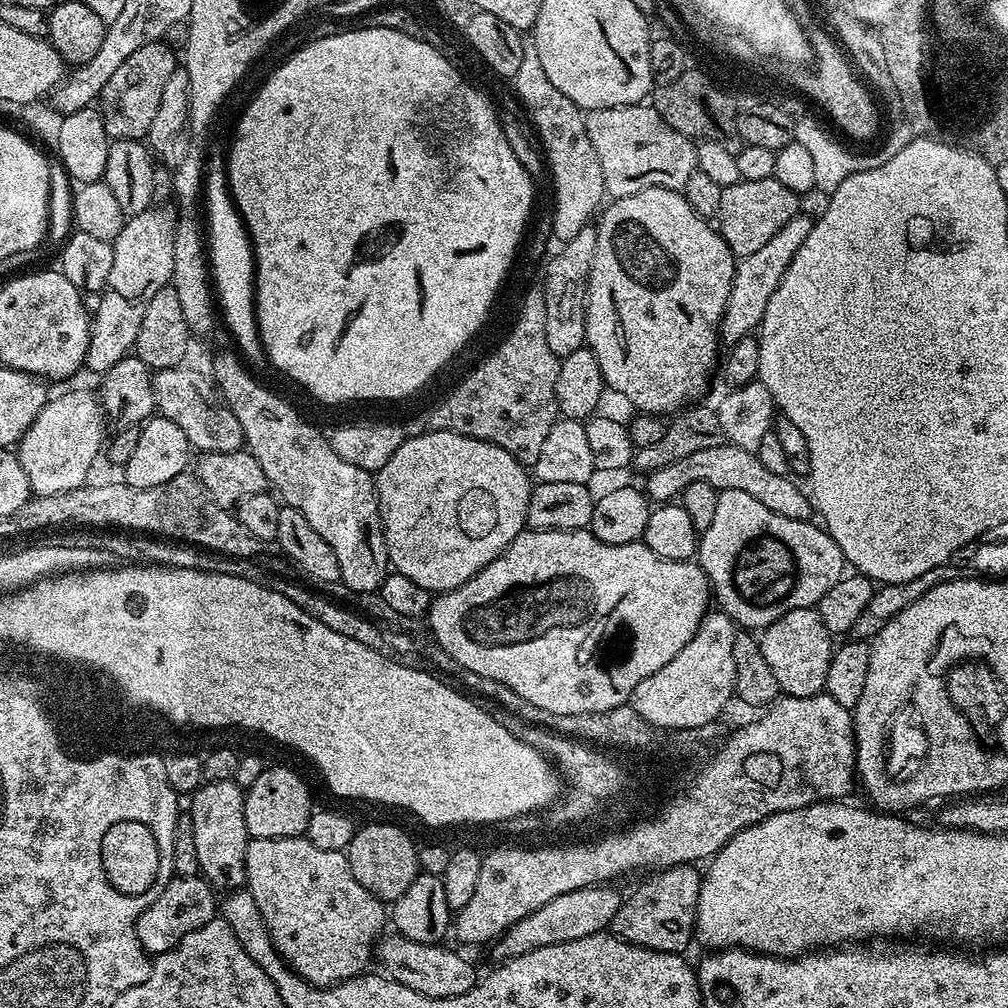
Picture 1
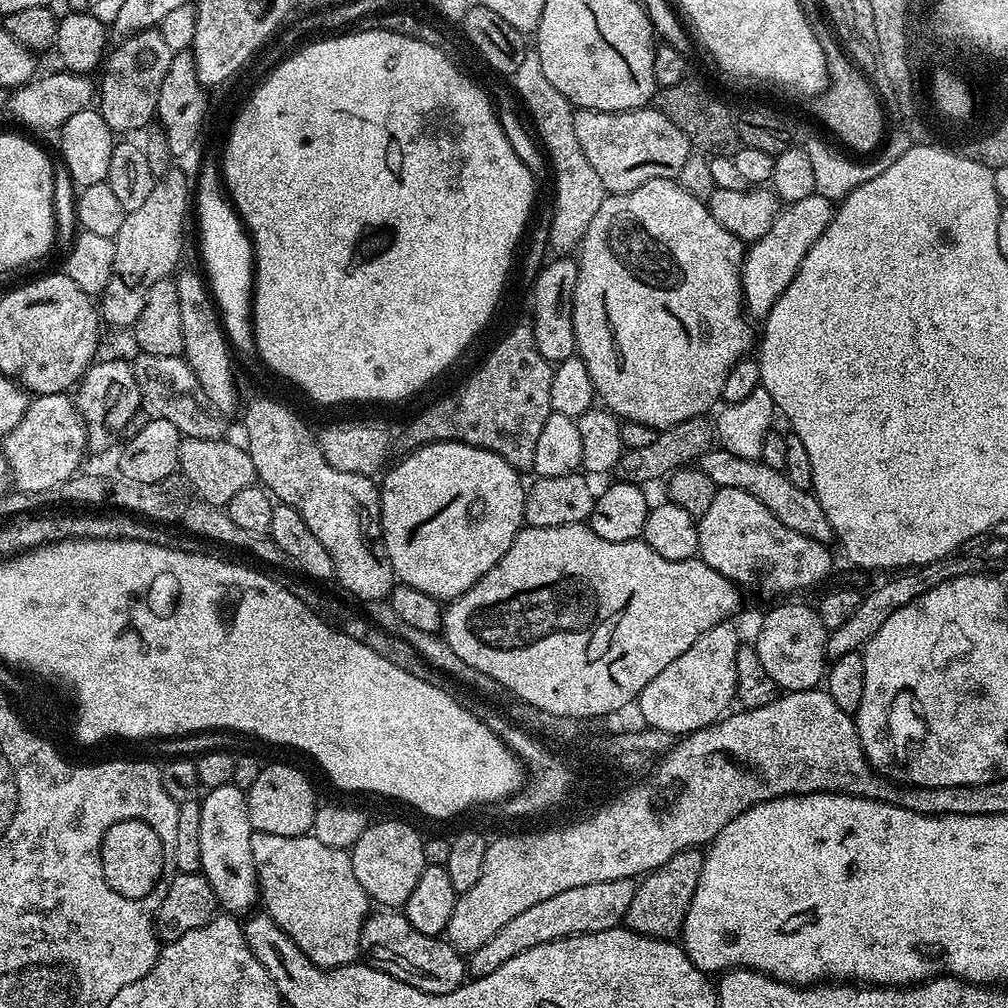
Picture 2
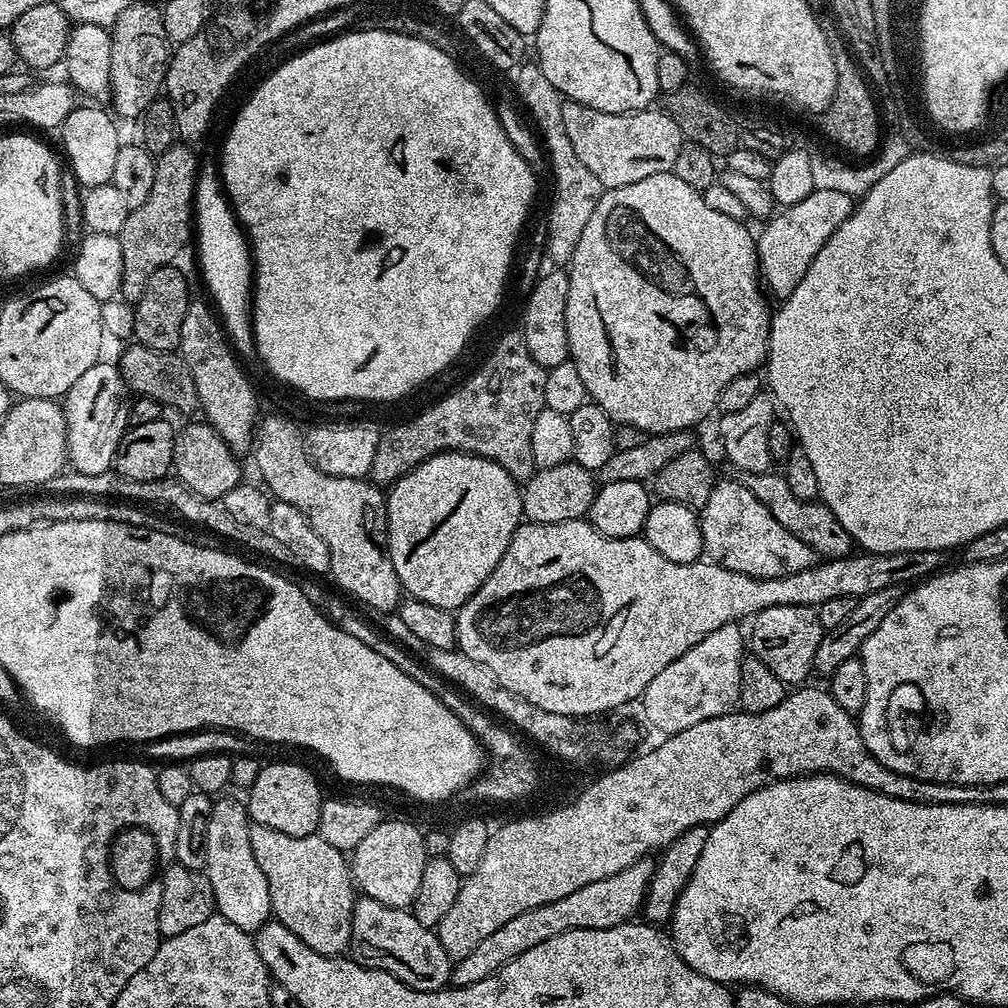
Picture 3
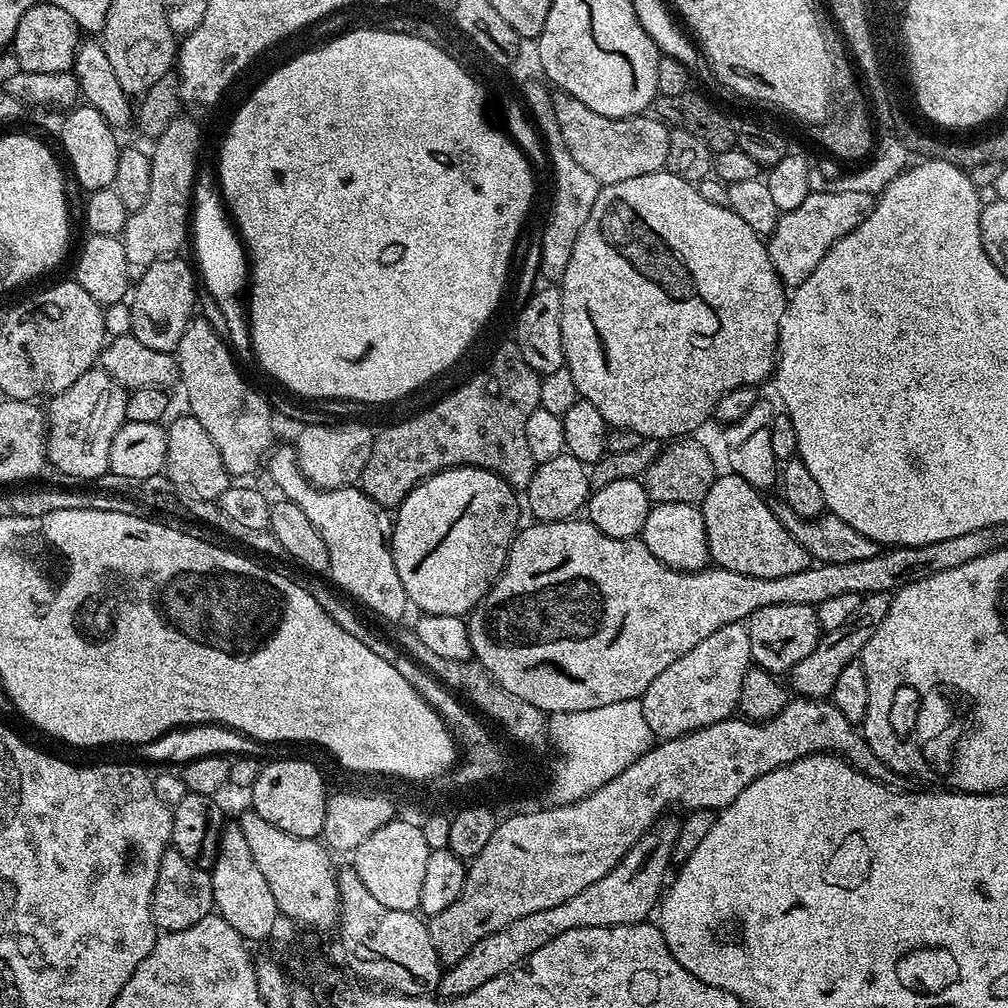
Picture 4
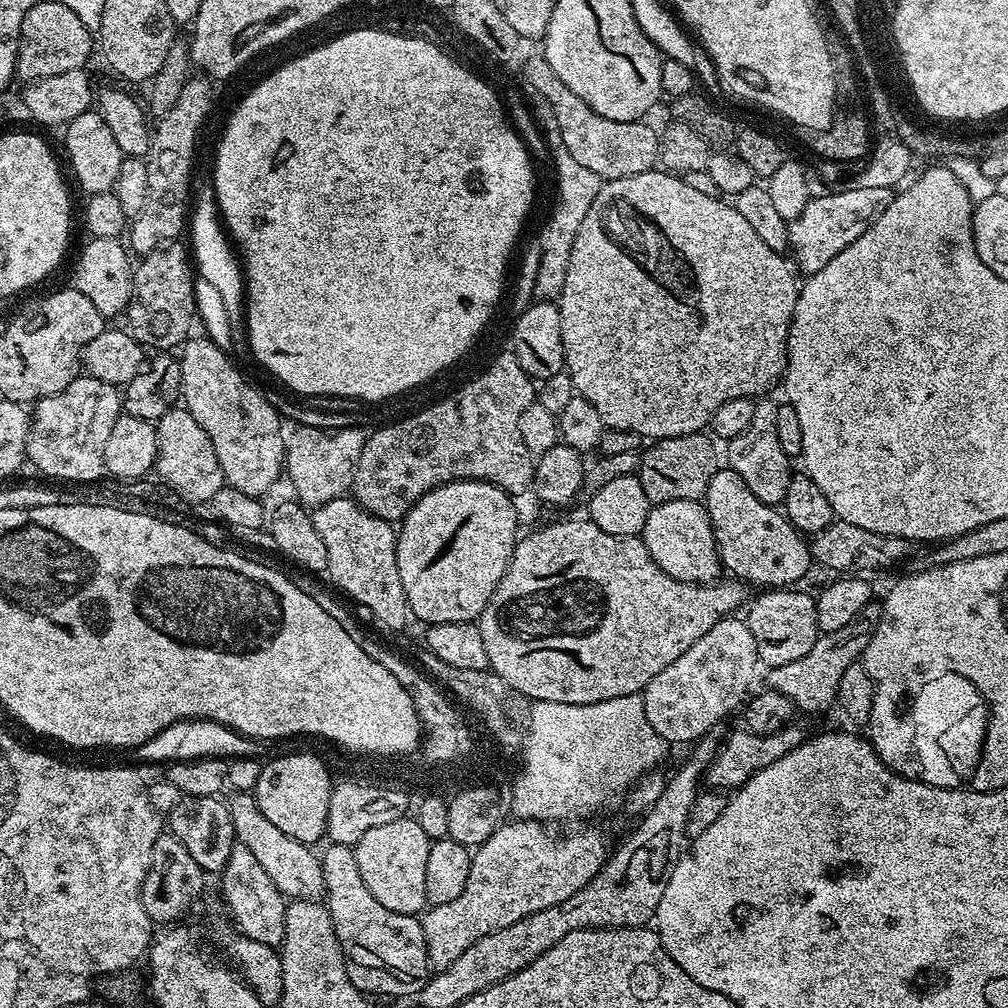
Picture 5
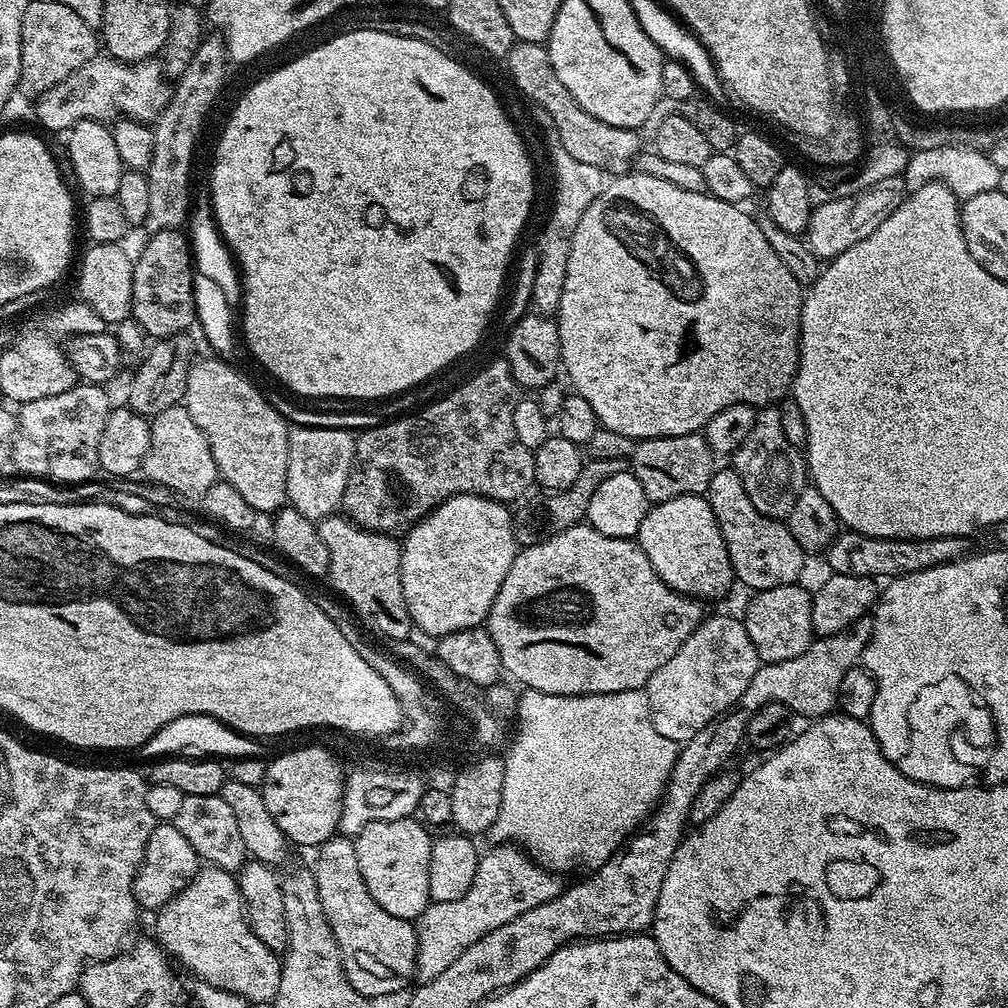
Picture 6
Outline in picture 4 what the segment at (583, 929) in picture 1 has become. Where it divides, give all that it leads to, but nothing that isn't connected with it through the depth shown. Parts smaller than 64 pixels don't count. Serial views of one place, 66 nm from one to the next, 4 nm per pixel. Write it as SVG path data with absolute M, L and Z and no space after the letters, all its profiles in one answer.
M664 818L653 824L650 831L638 838L638 842L634 842L634 846L621 858L618 866L614 866L614 870L606 874L606 878L598 878L598 882L594 882L594 886L586 886L582 894L574 894L574 898L566 898L566 902L558 906L526 914L526 918L518 918L510 926L482 938L482 942L478 942L478 946L474 946L474 950L470 950L466 958L443 969L439 995L451 998L472 992L482 986L482 982L490 982L490 978L498 978L498 974L509 972L511 968L523 964L530 954L534 954L534 950L538 950L538 946L546 946L550 938L558 938L558 934L566 934L566 930L645 923L662 899L670 876L668 867L673 867L674 864L672 849L676 847L676 839L680 833L680 820L668 819Z

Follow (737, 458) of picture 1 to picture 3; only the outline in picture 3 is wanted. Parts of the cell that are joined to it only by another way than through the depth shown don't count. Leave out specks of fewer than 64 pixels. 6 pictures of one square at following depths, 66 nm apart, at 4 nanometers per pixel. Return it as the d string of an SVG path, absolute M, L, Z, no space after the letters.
M769 470L753 476L745 475L742 482L748 487L750 494L754 494L754 498L758 498L758 502L762 502L762 506L766 506L766 510L770 510L770 514L774 514L774 518L778 518L778 522L782 522L782 526L786 526L786 530L794 534L794 538L806 542L806 546L810 546L817 557L837 560L853 551L850 534L842 530L842 522L834 518L832 511L823 502L795 497L786 478L779 471Z

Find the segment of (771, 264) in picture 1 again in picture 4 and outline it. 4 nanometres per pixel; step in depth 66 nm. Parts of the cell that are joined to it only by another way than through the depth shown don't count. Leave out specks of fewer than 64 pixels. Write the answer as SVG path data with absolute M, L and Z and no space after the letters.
M841 188L831 192L809 191L806 202L781 215L778 226L766 240L770 262L774 262L774 270L781 282L794 289L810 278L814 268L823 264L832 249L839 245L840 239L853 232L871 214L873 207L874 196L871 192Z

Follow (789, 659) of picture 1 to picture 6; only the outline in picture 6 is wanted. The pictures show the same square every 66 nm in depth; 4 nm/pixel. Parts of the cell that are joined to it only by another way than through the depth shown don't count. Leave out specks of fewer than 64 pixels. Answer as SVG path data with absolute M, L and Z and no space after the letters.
M797 582L756 592L748 609L742 613L746 634L750 634L750 642L754 642L754 650L763 663L773 664L786 662L786 658L798 658L798 654L802 654L812 645L813 593L807 592L802 585L803 583Z

